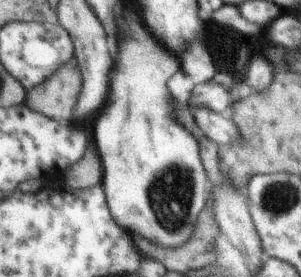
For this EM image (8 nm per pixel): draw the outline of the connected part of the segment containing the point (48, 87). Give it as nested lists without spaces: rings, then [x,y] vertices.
[[[72,63],[64,64],[50,79],[29,92],[28,103],[58,121],[72,117],[82,89],[82,73]]]

